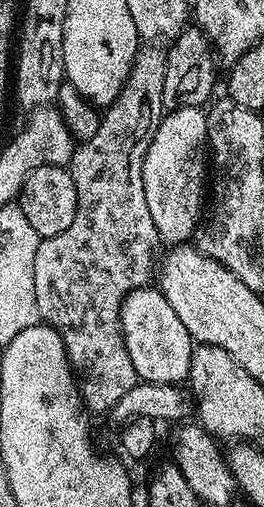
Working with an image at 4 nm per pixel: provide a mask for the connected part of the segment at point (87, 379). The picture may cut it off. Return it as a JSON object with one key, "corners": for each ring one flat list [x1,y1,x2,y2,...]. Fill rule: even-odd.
{"corners":[[157,44,142,45,131,64,131,72,127,76,127,80,123,84,119,96,100,115,101,123,99,124,98,131,95,132,95,136,82,141,76,147,73,151,73,158,68,164,69,175,75,180,75,196,77,197,75,220,71,220,71,224,67,227,67,232,59,232,59,236,40,239,37,244,37,251,35,252,35,300,37,301,37,313,48,325,59,332,59,336,63,340,65,351,69,357,69,367,73,370,73,377,77,380,77,391,81,393,81,400,85,404,86,411,92,412,94,415,96,415,95,413,108,415,112,412,115,404,119,404,119,400,123,400,123,396,127,396,127,392,131,392,131,388,137,385,139,381,135,367,131,364,131,360,128,359,127,345,124,343,124,334,121,331,120,310,124,298,133,289,148,287,151,282,149,277,152,274,154,277,155,274,155,259,158,257,157,246,159,247,159,239,155,224,151,220,151,211,147,209,147,192,143,192,143,160,147,156,147,148,159,128,163,111,165,110,165,105,163,104,163,76,167,76,165,50]]}

